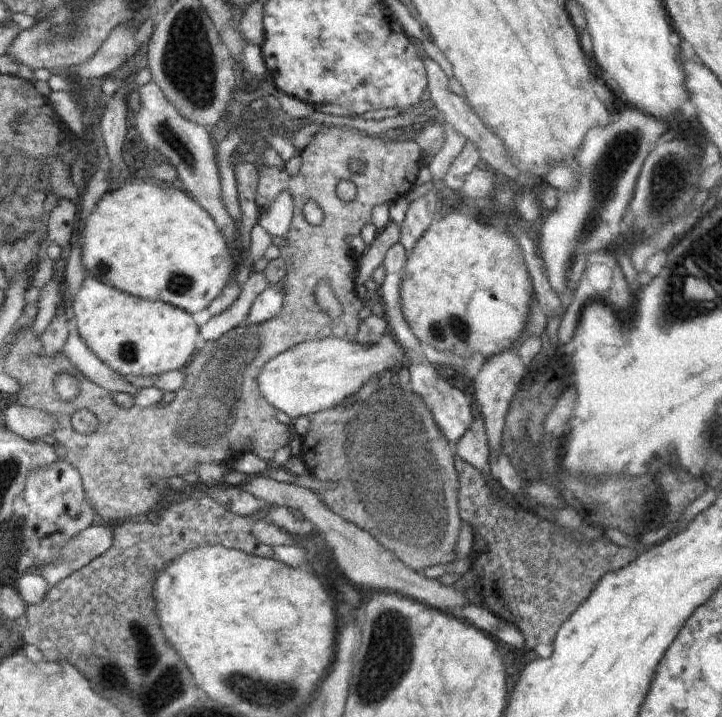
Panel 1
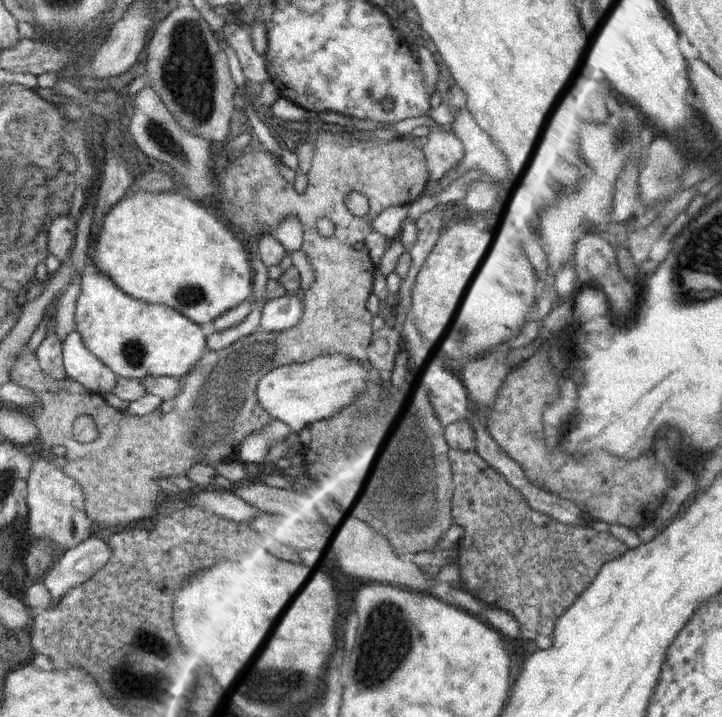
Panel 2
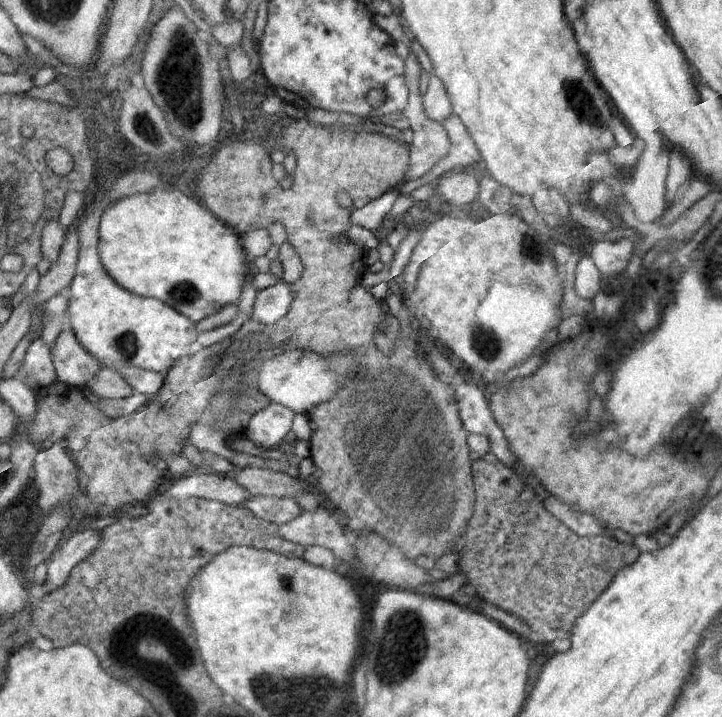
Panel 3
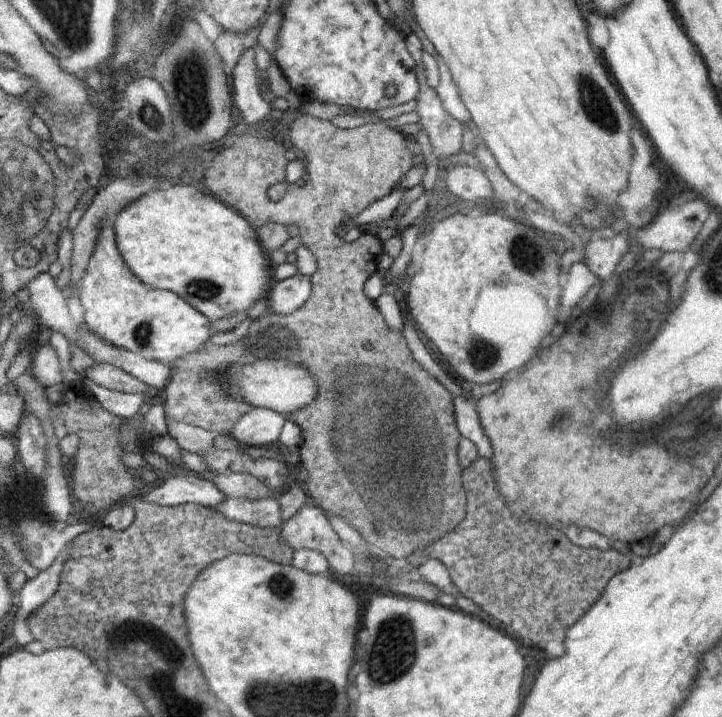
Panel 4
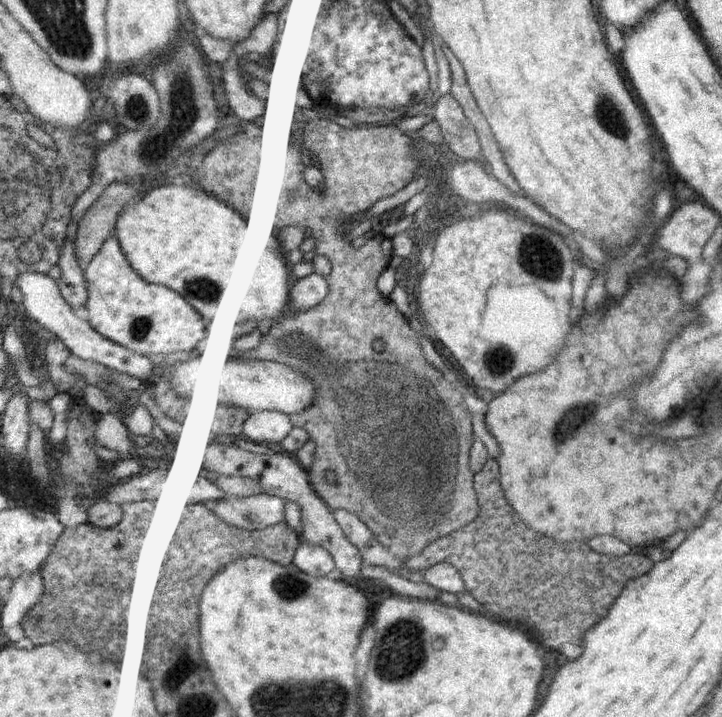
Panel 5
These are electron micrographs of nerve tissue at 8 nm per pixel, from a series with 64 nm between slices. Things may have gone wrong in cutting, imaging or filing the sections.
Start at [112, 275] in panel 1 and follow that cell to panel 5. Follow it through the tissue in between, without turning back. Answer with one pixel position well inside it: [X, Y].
[184, 239]

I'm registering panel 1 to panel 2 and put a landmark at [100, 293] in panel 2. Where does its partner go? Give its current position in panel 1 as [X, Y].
[100, 286]

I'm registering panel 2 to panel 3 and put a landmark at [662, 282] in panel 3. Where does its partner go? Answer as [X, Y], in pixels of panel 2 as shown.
[646, 276]

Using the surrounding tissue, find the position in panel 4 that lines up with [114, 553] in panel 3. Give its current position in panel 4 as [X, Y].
[104, 558]

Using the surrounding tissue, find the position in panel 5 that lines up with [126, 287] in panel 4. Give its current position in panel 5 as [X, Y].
[123, 286]

